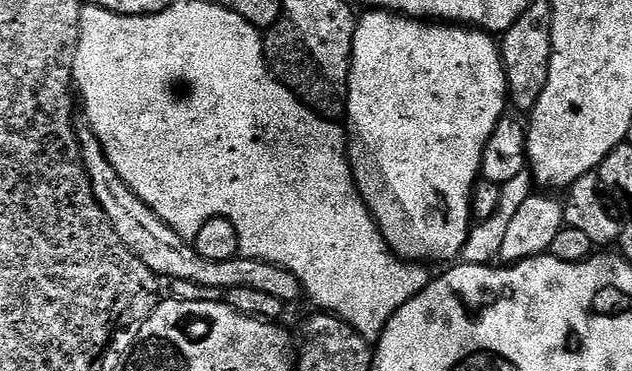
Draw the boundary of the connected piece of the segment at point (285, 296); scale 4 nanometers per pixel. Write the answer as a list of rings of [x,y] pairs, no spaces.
[[[78,122],[76,129],[81,150],[81,167],[91,181],[91,193],[95,193],[95,201],[99,201],[99,209],[107,213],[107,221],[111,221],[111,229],[119,233],[119,241],[123,241],[123,245],[127,245],[127,249],[131,249],[131,253],[135,253],[135,257],[139,257],[139,261],[147,265],[147,269],[151,269],[165,281],[178,279],[194,282],[195,285],[203,285],[223,292],[240,287],[256,289],[270,294],[271,297],[279,297],[279,301],[287,305],[293,305],[297,298],[302,298],[303,288],[295,273],[279,265],[271,265],[262,259],[244,257],[227,261],[207,261],[199,257],[192,242],[179,237],[179,233],[175,233],[175,229],[171,229],[167,221],[160,219],[155,209],[148,207],[131,189],[131,185],[123,181],[123,177],[119,177],[119,172],[116,171],[115,165],[111,165],[99,137],[91,130],[88,122]]]

